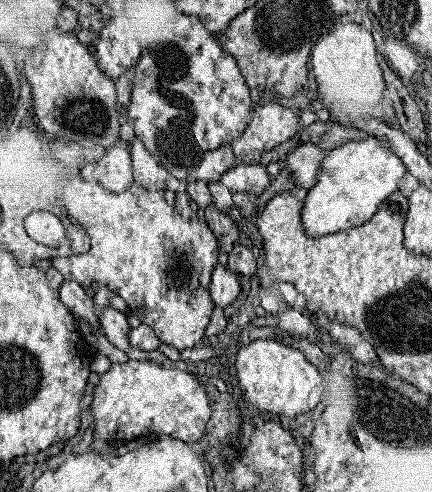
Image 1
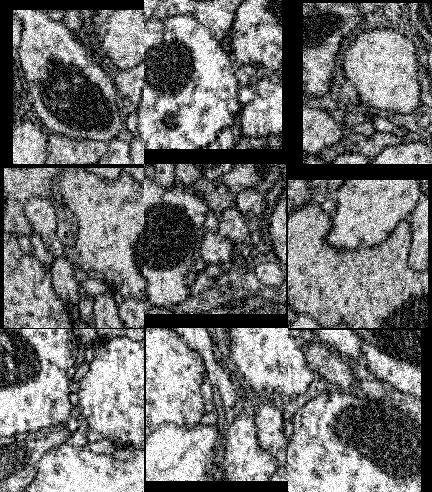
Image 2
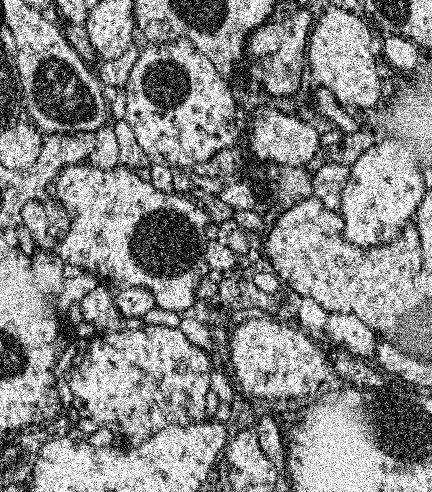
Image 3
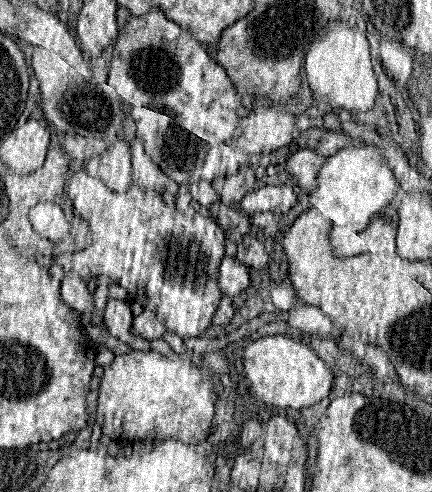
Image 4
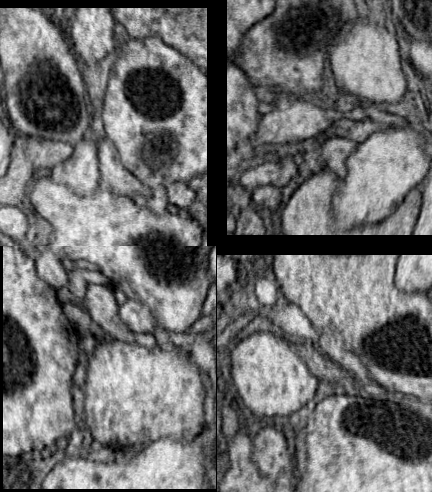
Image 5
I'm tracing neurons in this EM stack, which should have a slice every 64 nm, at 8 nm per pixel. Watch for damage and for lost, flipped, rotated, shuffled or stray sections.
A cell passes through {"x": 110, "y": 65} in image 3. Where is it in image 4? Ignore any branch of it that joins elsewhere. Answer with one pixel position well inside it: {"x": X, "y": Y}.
{"x": 101, "y": 66}

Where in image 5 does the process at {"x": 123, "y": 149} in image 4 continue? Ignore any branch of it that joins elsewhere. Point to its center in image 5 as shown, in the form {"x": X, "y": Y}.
{"x": 81, "y": 173}

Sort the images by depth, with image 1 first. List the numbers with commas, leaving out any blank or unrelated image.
1, 4, 5, 2, 3

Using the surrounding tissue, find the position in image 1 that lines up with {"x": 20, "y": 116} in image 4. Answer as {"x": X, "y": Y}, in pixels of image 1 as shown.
{"x": 11, "y": 124}

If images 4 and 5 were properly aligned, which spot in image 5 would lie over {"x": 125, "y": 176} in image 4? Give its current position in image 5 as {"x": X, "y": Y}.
{"x": 93, "y": 183}

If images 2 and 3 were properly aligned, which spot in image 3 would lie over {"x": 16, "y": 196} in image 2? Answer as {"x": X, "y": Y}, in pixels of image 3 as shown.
{"x": 12, "y": 198}

